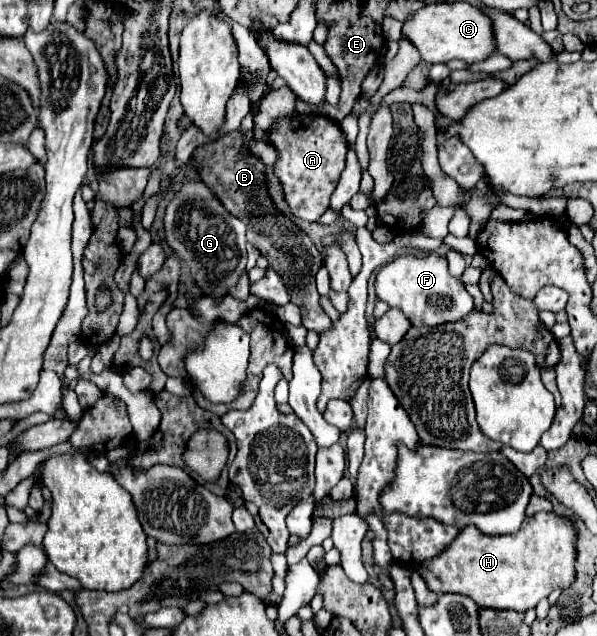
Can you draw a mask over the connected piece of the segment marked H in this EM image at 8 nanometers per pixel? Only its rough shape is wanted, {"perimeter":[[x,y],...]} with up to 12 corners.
{"perimeter":[[467,526],[415,570],[437,594],[527,612],[573,584],[577,528]]}

